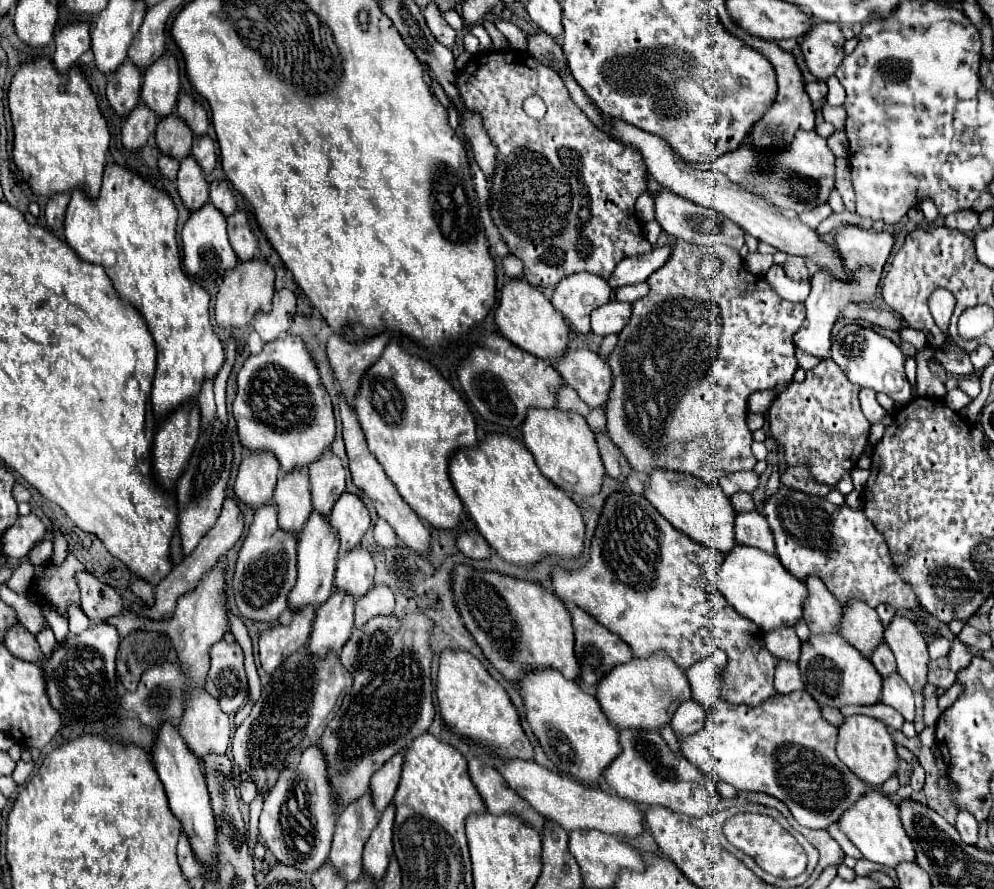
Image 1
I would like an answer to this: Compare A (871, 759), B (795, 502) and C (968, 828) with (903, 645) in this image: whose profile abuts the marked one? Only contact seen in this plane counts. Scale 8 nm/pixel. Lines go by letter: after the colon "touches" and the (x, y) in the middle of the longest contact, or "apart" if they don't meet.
A: apart
B: touches (906, 615)
C: apart

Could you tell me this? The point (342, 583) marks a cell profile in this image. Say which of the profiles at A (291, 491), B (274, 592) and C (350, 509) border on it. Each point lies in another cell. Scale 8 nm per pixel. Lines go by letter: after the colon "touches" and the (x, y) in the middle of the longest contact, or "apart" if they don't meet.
A: apart
B: apart
C: touches (349, 549)

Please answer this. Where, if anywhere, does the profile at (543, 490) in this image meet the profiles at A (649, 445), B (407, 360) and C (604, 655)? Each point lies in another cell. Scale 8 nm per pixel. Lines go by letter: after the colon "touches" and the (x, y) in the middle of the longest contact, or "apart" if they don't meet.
A: apart
B: touches (450, 476)
C: apart

